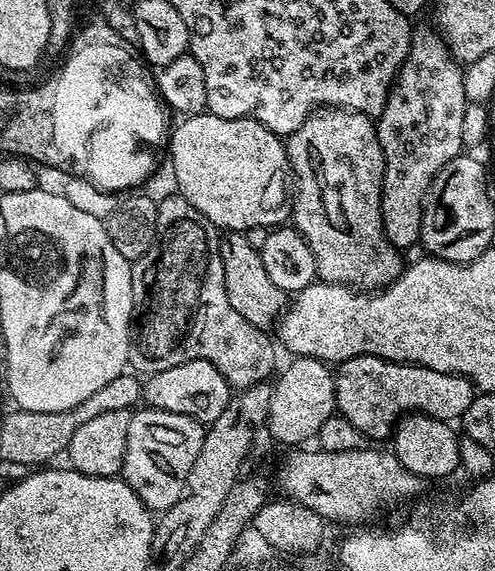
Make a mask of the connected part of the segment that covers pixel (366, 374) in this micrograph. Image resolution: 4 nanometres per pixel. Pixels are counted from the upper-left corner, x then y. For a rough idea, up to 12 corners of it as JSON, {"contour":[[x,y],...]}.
{"contour":[[352,357],[336,412],[373,443],[416,411],[456,422],[475,386],[457,373]]}

